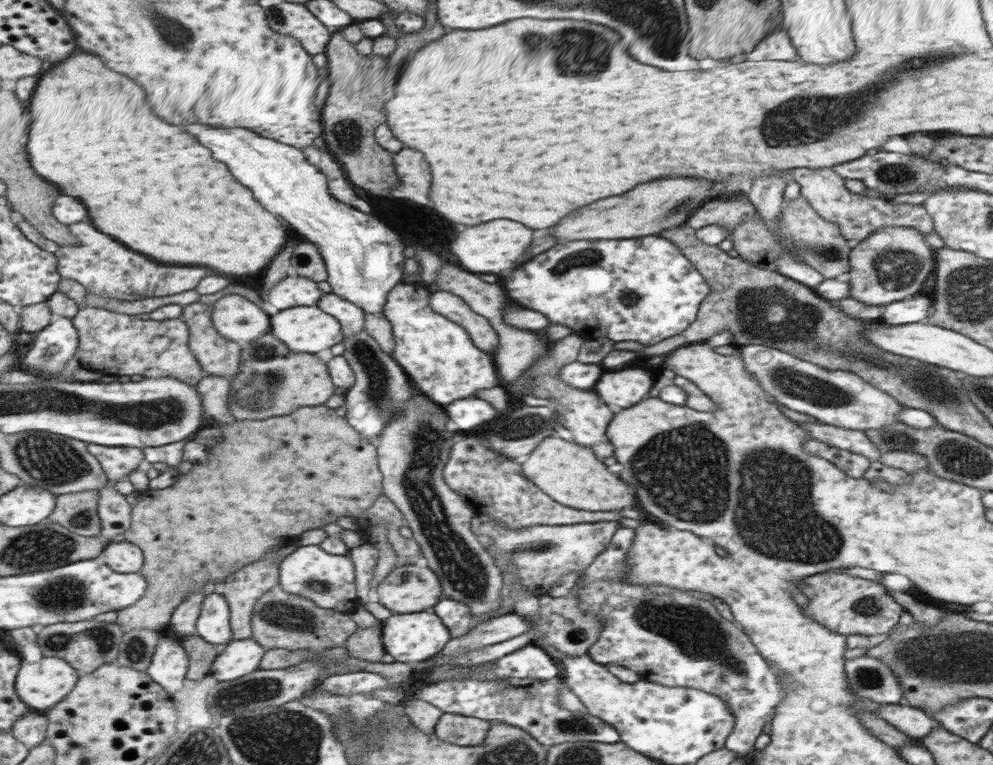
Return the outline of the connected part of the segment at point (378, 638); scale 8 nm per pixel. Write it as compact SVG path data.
M381 626L359 628L346 644L350 656L366 662L380 662L385 656Z

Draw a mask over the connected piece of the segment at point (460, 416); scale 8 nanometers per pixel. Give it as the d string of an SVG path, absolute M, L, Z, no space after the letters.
M480 398L454 400L443 408L447 419L458 424L459 430L476 430L484 422L488 422L497 416L496 408L490 402Z

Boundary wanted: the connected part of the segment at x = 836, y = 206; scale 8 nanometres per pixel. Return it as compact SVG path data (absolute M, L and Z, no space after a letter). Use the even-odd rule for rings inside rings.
M793 168L788 175L794 177L801 186L801 196L810 203L810 206L824 220L833 222L840 229L840 234L846 240L866 240L873 232L885 226L907 226L922 234L930 234L935 230L933 220L922 204L895 204L888 198L867 197L850 192L845 187L845 178L842 178L832 168Z

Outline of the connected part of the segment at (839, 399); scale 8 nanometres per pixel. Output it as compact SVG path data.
M762 343L743 345L740 351L745 369L759 382L764 392L785 407L814 416L821 423L867 431L898 422L899 412L904 410L905 406L898 403L894 396L878 390L852 371L828 370Z

